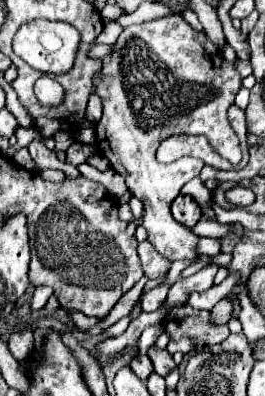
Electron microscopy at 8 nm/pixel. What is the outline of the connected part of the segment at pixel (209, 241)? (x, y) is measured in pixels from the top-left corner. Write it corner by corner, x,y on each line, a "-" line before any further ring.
204,237
199,240
197,245
197,253
199,256
201,254
207,254
215,256
221,251
221,239
220,238
211,238

